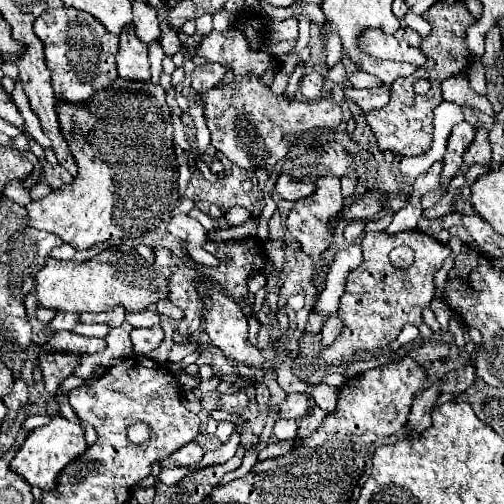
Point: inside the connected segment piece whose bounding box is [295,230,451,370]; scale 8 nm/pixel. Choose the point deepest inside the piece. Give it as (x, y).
(379, 300)

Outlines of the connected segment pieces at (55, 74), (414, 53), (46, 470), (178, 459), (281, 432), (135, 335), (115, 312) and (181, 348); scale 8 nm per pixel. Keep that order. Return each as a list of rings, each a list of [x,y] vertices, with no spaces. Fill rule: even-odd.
[[[75,8],[45,10],[33,24],[35,34],[45,46],[45,62],[51,70],[51,82],[55,96],[71,104],[83,104],[95,92],[95,88],[111,86],[117,78],[115,54],[119,46],[119,36],[105,32],[99,20],[93,20],[87,12]]]
[[[367,28],[365,32],[361,32],[359,48],[361,52],[377,60],[397,60],[397,62],[409,62],[415,66],[421,66],[425,62],[425,56],[419,48],[407,46],[405,40],[397,40],[395,36],[389,36],[379,28]]]
[[[57,412],[51,416],[49,424],[29,432],[29,436],[25,438],[19,452],[15,454],[15,458],[9,464],[31,486],[37,486],[41,490],[51,490],[55,486],[57,474],[65,468],[65,464],[69,464],[71,460],[75,460],[83,452],[85,452],[85,430],[83,430],[83,426],[65,420],[65,416]]]
[[[189,442],[185,446],[181,446],[177,452],[173,452],[173,456],[169,456],[163,464],[165,466],[195,466],[197,462],[201,462],[203,458],[203,450],[197,442]]]
[[[280,420],[273,427],[273,433],[278,440],[293,441],[297,437],[298,425],[295,420]]]
[[[153,326],[153,328],[135,328],[131,332],[131,342],[135,348],[135,354],[149,354],[151,350],[155,350],[163,340],[163,330],[161,326]]]
[[[117,306],[117,308],[111,308],[109,312],[105,314],[85,314],[85,322],[91,324],[91,322],[99,322],[99,324],[107,324],[111,328],[117,328],[121,326],[125,320],[125,308]]]
[[[195,342],[175,344],[175,346],[171,348],[171,352],[169,352],[169,360],[171,360],[171,362],[179,362],[179,360],[183,360],[187,354],[191,354],[191,352],[195,352],[195,350],[197,350],[197,344],[195,344]]]

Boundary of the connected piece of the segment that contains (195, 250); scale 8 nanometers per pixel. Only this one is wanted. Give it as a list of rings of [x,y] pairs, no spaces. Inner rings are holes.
[[[179,214],[179,216],[171,218],[167,230],[185,242],[185,248],[195,264],[215,268],[221,262],[203,248],[207,242],[207,230],[197,220],[189,218],[187,214]]]

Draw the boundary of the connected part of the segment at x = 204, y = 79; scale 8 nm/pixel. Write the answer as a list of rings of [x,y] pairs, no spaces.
[[[201,64],[191,74],[191,86],[195,92],[207,92],[209,88],[219,84],[223,74],[225,68],[221,64]]]

